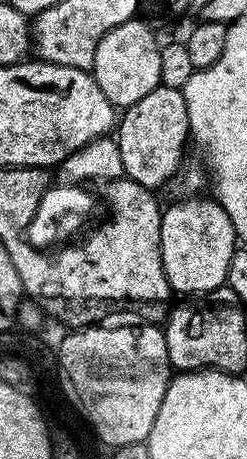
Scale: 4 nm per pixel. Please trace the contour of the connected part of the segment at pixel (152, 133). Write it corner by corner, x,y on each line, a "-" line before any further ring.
159,87
151,91
147,97
140,99
140,103
125,106
123,115
116,125
116,140
120,147
123,174
129,180
140,183
146,189
157,190
157,185
162,185
170,176
179,172
182,161
182,148
188,145
190,120
186,110
186,100
181,89
167,89

